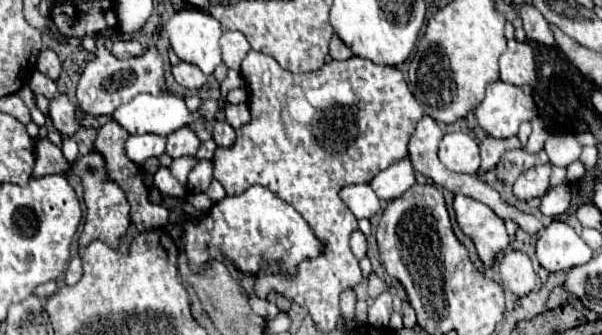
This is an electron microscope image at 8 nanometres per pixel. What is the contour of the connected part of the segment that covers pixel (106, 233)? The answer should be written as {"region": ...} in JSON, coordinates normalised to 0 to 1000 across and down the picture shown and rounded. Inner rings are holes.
{"region":[[[151,451],[148,463],[135,469],[131,481],[121,487],[121,516],[138,534],[138,558],[141,558],[138,585],[143,618],[141,678],[131,707],[131,731],[145,737],[151,719],[164,713],[174,731],[181,731],[184,743],[198,743],[198,725],[218,672],[214,606],[208,600],[208,582],[201,576],[198,552],[188,552],[188,540],[181,540],[181,528],[174,528],[174,487],[168,481],[168,463]]]}

